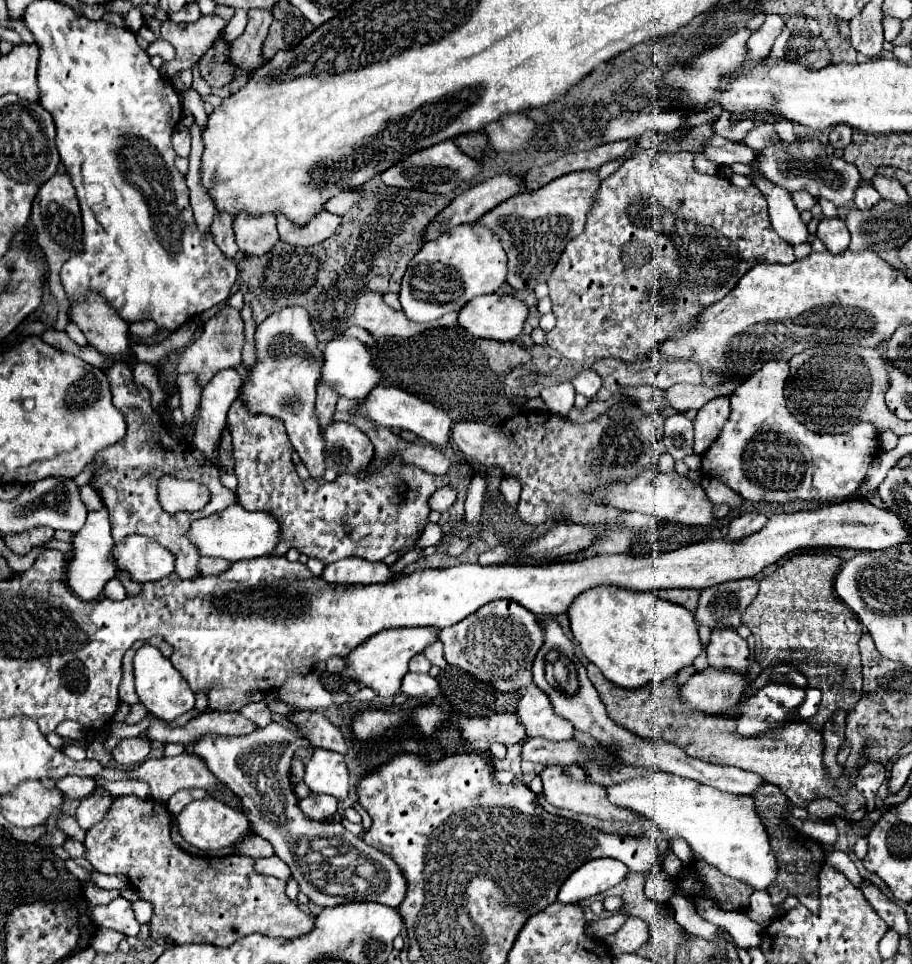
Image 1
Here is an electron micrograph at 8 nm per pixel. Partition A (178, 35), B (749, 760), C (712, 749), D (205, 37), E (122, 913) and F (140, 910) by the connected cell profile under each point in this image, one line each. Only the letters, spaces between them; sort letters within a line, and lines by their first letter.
A D
B C
E
F

